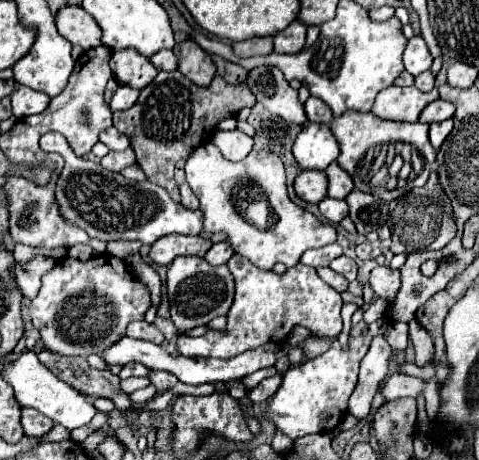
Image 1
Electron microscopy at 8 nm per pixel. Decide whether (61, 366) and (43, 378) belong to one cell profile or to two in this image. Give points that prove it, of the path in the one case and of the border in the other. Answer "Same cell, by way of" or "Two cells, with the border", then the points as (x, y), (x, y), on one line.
Two cells, with the border (38, 354), (39, 361), (59, 377), (61, 381), (94, 399)

